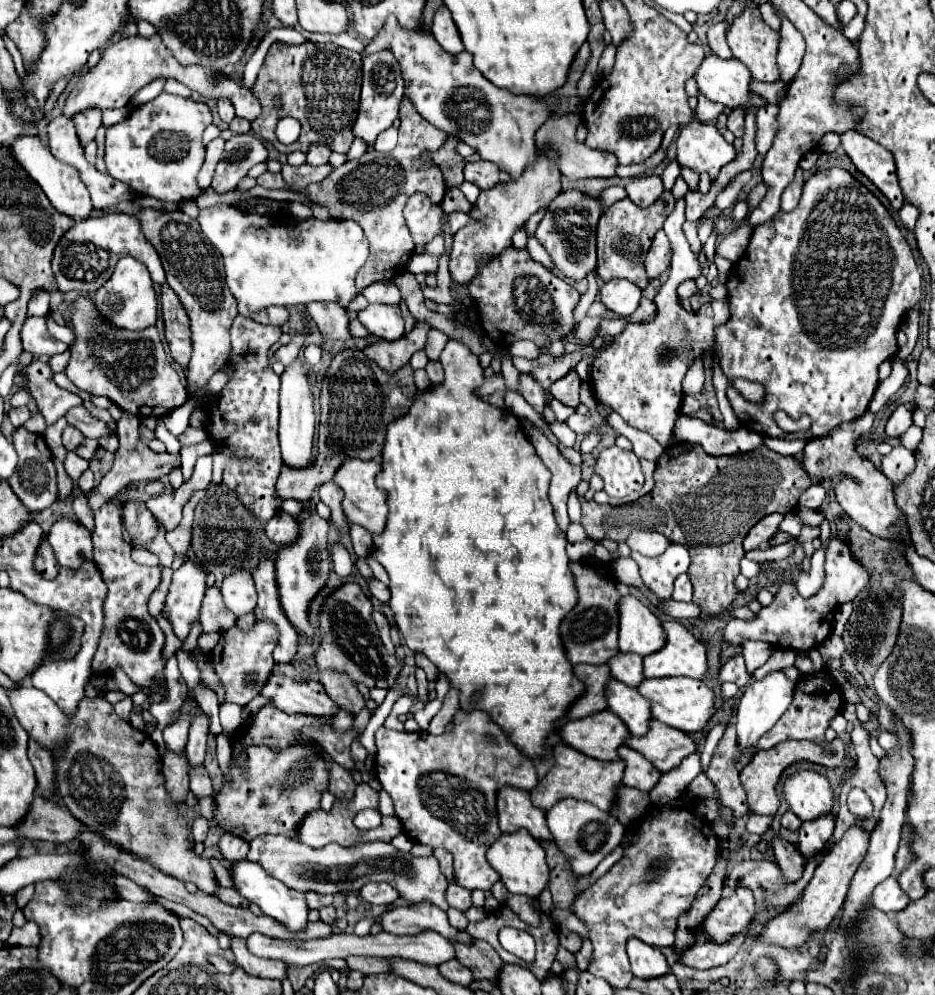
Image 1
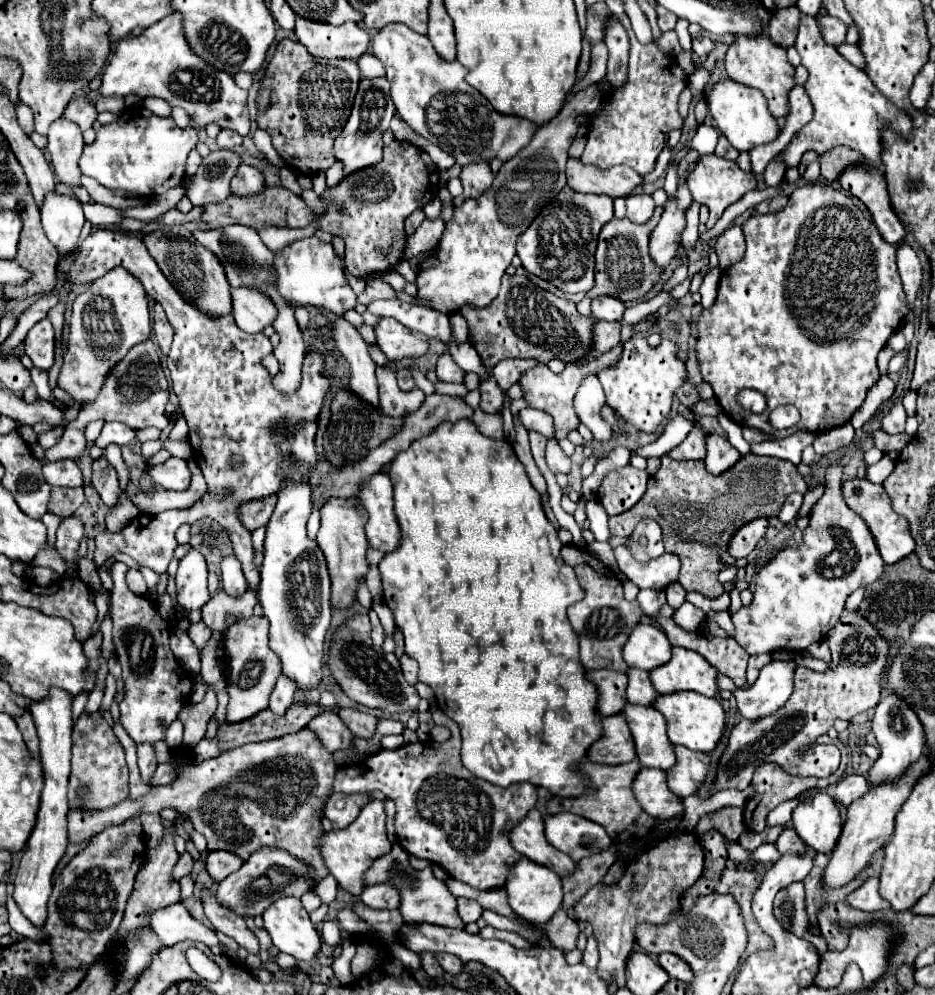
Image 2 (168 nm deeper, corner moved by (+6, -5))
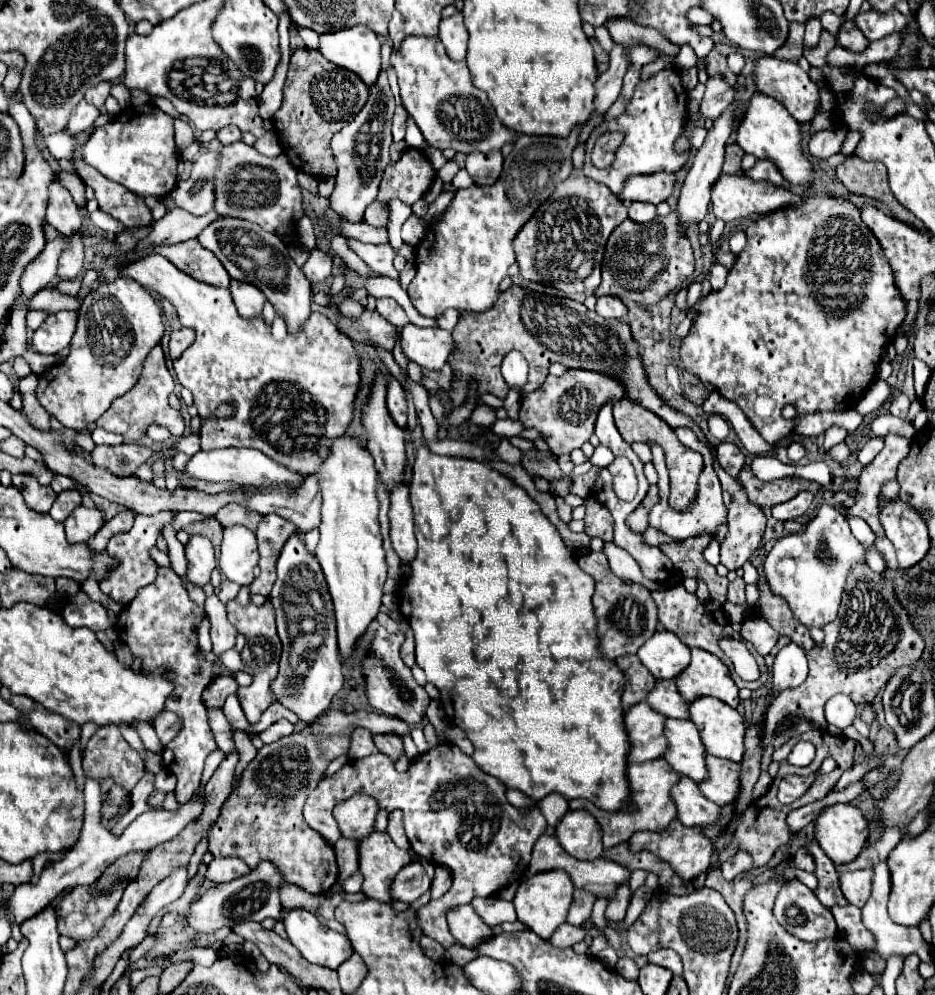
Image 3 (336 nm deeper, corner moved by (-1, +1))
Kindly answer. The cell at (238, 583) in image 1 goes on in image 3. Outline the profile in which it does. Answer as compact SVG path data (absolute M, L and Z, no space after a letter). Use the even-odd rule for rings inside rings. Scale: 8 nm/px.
M245 526L225 528L219 558L221 574L239 586L249 586L253 582L253 568L257 566L257 560L255 532Z

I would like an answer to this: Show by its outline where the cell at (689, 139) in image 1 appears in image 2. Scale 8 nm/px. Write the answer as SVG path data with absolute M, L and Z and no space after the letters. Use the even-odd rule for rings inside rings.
M708 154L708 156L702 156L702 158L698 160L698 164L690 170L690 174L688 174L688 186L690 186L692 198L694 198L698 204L708 206L710 218L708 218L708 224L706 224L706 226L708 226L708 230L710 230L710 228L718 222L718 218L722 216L722 212L724 212L730 204L738 202L746 192L756 190L758 182L756 182L754 174L742 172L742 170L736 166L736 162L726 160L726 158L718 158L716 154Z

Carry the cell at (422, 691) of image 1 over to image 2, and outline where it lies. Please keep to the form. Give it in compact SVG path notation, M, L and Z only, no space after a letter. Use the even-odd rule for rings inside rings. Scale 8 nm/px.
M402 656L400 658L400 666L402 666L402 672L404 672L404 678L410 682L410 684L416 684L418 682L418 664L414 660L410 660L410 656Z

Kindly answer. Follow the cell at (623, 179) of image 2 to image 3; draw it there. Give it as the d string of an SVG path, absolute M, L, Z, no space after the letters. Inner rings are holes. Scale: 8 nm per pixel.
M657 172L657 174L633 174L625 178L623 190L619 192L619 200L629 200L629 202L651 202L659 204L667 200L671 194L675 182L675 174L667 172Z

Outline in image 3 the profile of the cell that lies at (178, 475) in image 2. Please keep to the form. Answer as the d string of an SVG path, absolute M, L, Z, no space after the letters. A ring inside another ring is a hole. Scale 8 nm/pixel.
M223 448L223 450L211 450L211 452L199 450L193 458L189 458L189 462L185 464L185 468L181 472L187 478L195 478L195 480L203 480L203 482L235 482L235 484L243 484L243 486L301 482L301 478L297 478L297 474L289 474L289 470L285 470L285 466L273 462L271 458L267 458L265 454L261 454L259 450L253 450L253 448Z

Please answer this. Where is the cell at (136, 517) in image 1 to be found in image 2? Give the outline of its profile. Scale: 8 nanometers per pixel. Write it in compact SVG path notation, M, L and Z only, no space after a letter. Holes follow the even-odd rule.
M106 456L98 458L92 462L92 486L96 488L96 492L100 494L102 502L112 508L118 502L118 478L116 478L116 470L114 466L106 460Z

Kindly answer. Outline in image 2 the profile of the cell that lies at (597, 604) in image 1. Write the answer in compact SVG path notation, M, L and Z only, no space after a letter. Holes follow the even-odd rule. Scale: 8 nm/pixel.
M564 546L562 548L562 558L568 566L576 570L580 586L586 590L586 596L572 604L568 608L568 620L572 628L580 634L580 660L582 666L588 670L596 668L608 668L608 670L628 670L622 660L622 648L634 630L634 624L640 622L644 616L642 608L638 602L626 602L624 592L622 592L622 580L618 574L614 574L610 568L602 566L598 558L594 558L590 552L580 550L576 546Z

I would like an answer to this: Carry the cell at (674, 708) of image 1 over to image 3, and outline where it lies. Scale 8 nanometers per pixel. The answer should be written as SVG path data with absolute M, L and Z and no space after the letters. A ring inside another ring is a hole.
M699 696L689 702L689 718L697 726L709 754L741 762L745 722L735 708L711 696Z

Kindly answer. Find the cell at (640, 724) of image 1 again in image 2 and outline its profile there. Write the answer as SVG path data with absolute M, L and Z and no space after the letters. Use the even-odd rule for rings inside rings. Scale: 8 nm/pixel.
M626 704L622 714L632 730L638 760L642 766L670 770L676 764L674 746L666 734L666 720L654 708Z

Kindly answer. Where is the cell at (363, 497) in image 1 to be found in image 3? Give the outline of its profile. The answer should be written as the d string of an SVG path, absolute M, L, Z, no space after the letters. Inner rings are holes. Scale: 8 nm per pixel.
M397 484L393 488L389 520L391 520L391 542L395 552L399 554L401 562L413 560L417 552L417 540L415 540L415 524L413 524L407 484Z

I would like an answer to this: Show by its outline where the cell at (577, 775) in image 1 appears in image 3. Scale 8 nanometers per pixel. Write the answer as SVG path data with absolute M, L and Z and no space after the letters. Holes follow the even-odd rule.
M663 758L641 762L641 764L627 764L627 782L629 782L629 790L631 790L629 800L633 802L635 810L623 808L617 812L605 812L589 800L569 800L569 808L587 810L589 814L597 816L597 822L603 828L603 846L611 848L623 840L629 840L635 832L641 832L641 830L663 832L669 826L669 822L675 818L675 806L673 806L669 790L673 786L673 782L677 782L677 778L679 778L679 774L673 768L669 768L669 764Z

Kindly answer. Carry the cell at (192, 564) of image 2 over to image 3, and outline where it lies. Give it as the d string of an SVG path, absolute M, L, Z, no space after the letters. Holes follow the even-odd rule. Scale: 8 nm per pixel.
M191 536L191 540L185 546L185 556L187 556L187 580L199 588L209 584L211 572L217 566L213 546L209 538L205 536Z

